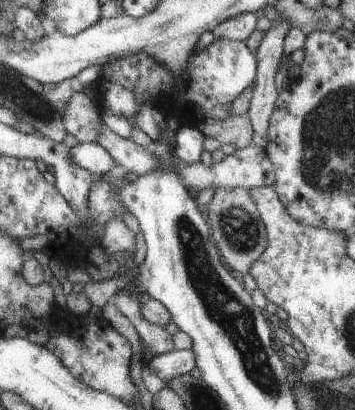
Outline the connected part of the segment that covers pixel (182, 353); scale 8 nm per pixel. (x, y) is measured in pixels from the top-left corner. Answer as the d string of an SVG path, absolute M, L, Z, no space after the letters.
M173 348L169 353L156 355L148 361L150 373L167 383L173 377L181 377L195 367L195 357L191 350L177 350Z

